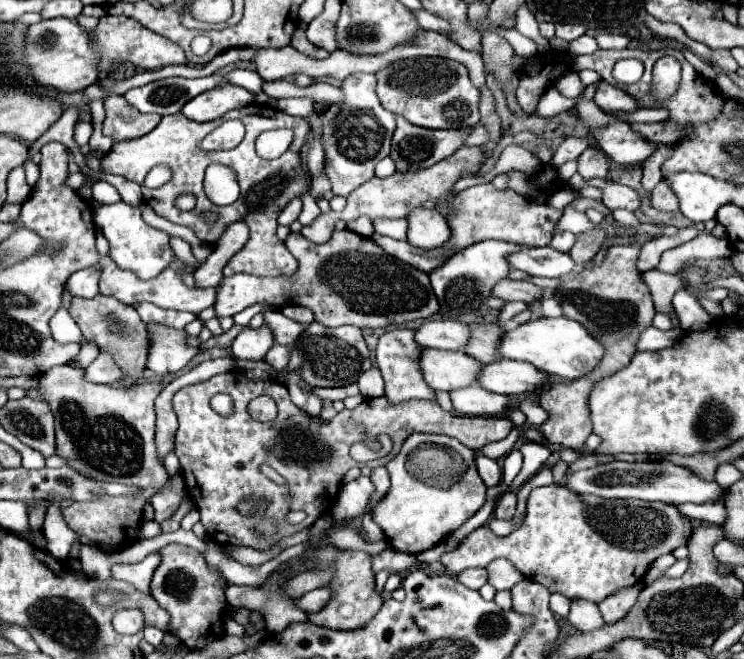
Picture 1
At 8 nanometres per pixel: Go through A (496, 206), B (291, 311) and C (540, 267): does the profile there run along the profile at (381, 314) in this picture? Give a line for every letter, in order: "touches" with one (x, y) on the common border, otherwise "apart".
A: touches (397, 258)
B: touches (302, 305)
C: apart

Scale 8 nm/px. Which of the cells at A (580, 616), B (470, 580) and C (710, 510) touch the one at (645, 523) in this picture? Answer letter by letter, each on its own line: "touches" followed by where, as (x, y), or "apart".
A: touches (586, 599)
B: touches (470, 568)
C: touches (682, 513)

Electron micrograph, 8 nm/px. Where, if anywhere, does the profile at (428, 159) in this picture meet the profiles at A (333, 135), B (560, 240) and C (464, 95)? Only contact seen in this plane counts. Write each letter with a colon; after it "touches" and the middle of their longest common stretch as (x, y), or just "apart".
A: touches (392, 134)
B: apart
C: touches (426, 126)

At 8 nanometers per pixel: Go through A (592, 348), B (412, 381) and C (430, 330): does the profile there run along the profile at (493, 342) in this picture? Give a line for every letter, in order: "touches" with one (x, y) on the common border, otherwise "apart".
A: touches (500, 343)
B: apart
C: touches (469, 336)

